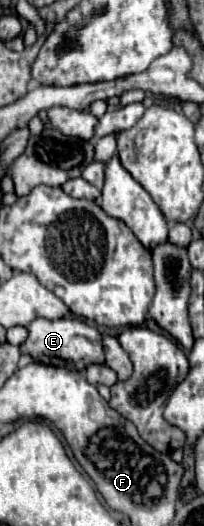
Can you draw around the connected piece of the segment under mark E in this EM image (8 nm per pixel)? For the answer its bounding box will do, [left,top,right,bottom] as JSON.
[20,318,104,372]

